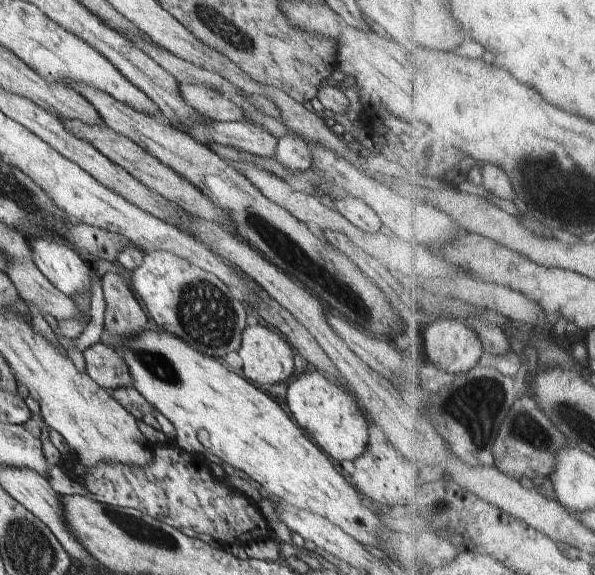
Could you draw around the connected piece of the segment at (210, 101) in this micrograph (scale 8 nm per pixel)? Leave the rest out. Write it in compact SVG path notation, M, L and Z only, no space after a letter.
M187 83L178 84L178 92L192 106L192 109L207 119L224 123L250 121L240 105L216 90Z

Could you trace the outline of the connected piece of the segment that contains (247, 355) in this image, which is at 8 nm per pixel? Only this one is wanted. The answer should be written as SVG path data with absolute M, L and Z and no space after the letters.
M260 324L247 325L241 334L241 343L237 353L242 358L242 368L239 371L248 381L261 389L272 386L282 386L294 372L294 354L286 340L269 327Z

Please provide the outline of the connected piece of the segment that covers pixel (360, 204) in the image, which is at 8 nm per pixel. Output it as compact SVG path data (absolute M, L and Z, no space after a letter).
M354 196L343 199L334 199L340 214L349 220L354 226L364 232L378 232L380 230L380 218L364 201Z

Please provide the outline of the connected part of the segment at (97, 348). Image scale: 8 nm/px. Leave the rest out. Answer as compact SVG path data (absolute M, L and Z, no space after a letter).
M99 341L83 353L88 376L101 388L116 390L133 386L130 368L114 347Z

